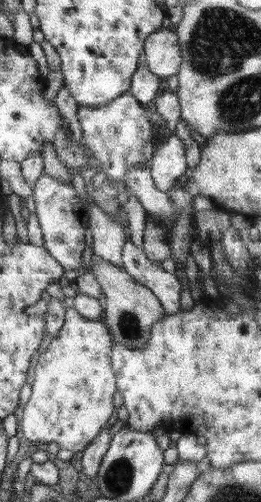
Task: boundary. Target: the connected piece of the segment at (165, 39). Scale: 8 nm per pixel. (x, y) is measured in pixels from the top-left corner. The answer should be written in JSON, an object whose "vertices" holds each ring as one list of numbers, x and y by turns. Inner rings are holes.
{"vertices":[[159,28,145,38,143,54,145,66,160,79,178,73,181,56,173,28]]}

